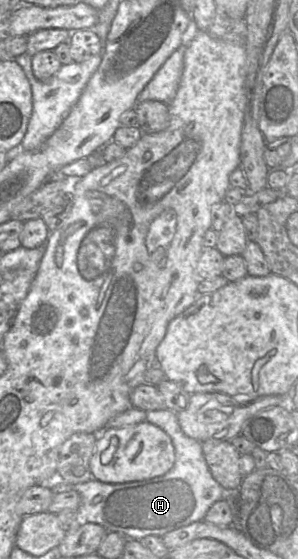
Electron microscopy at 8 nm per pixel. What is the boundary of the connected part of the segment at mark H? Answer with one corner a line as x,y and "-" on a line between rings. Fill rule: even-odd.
167,408
147,411
146,421
160,427
172,440
175,449
175,463
166,474
148,480
121,484
103,483
97,479
84,483
68,484
57,472
51,478
43,481
40,486
51,489
53,493
77,491
81,497
81,502
76,513
77,519
82,524
96,523
104,527
107,532
117,532
132,540
141,540
150,535
162,537
170,531
202,521
209,508
216,501
221,500
224,494
224,489
213,478
209,470
203,454
202,443
185,435
179,425
177,413

